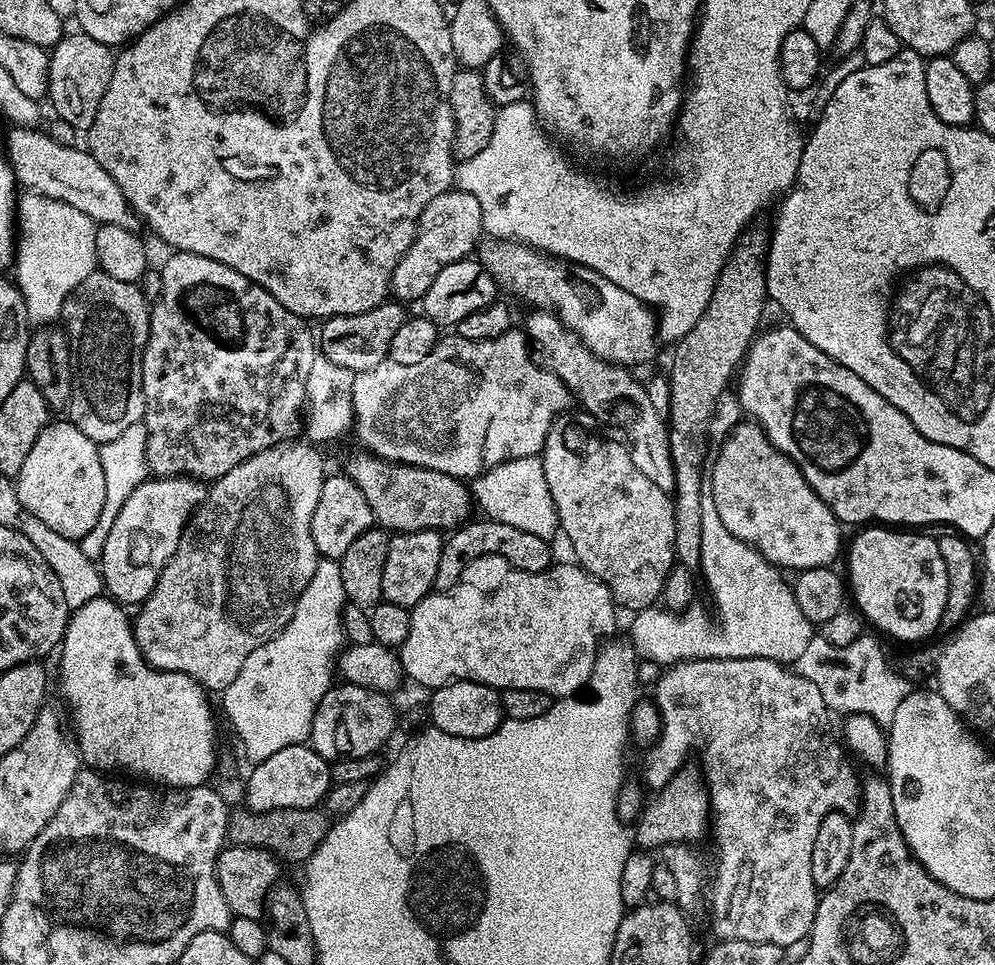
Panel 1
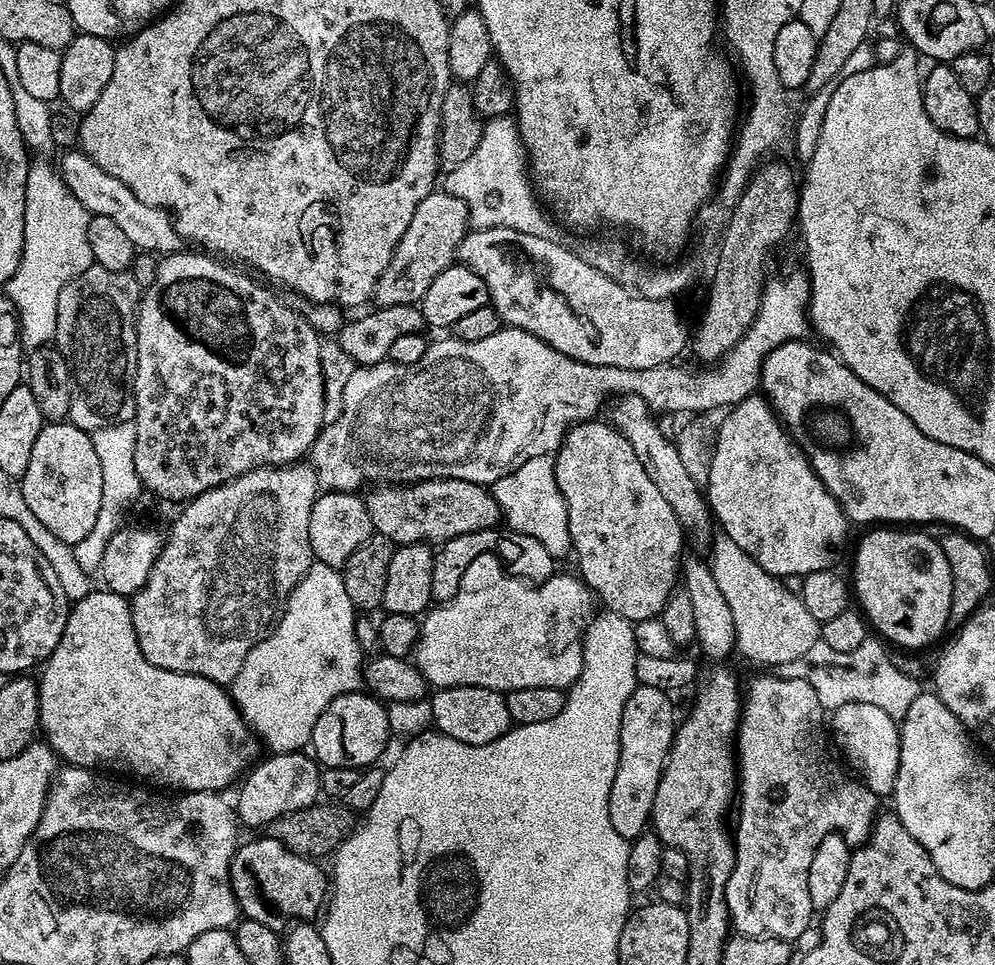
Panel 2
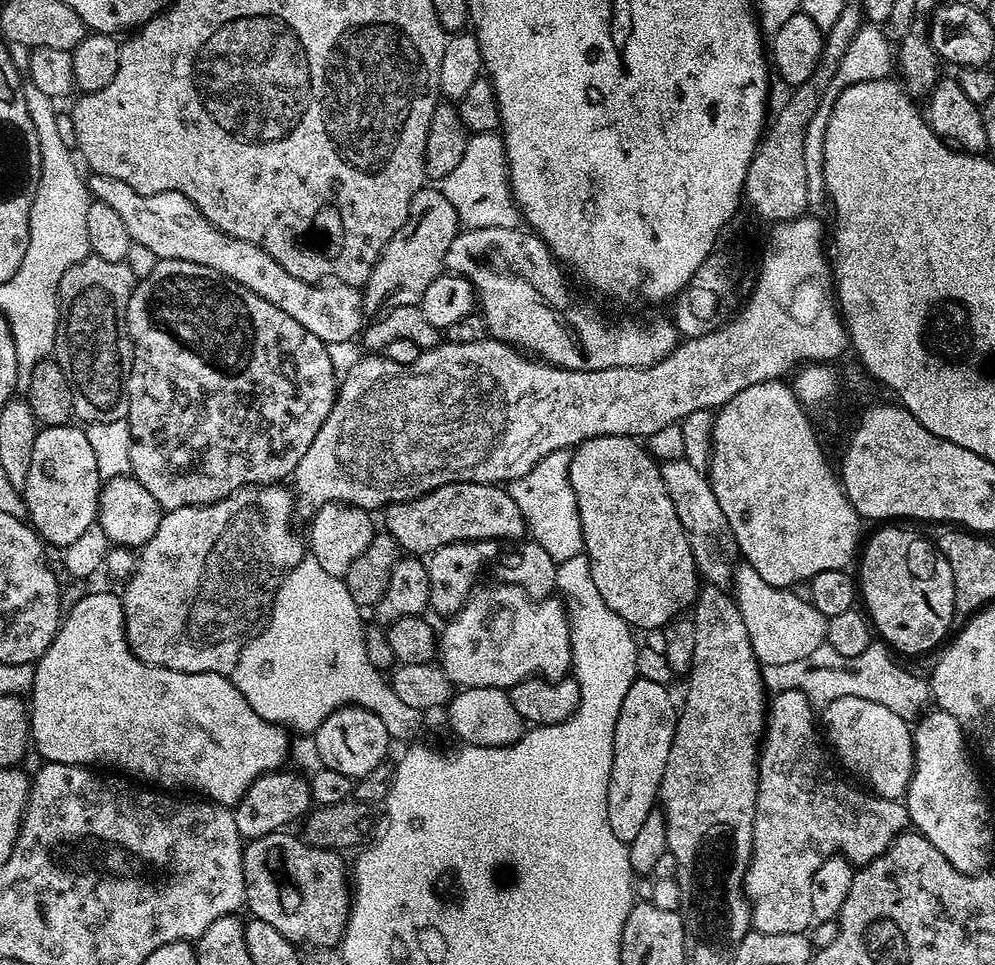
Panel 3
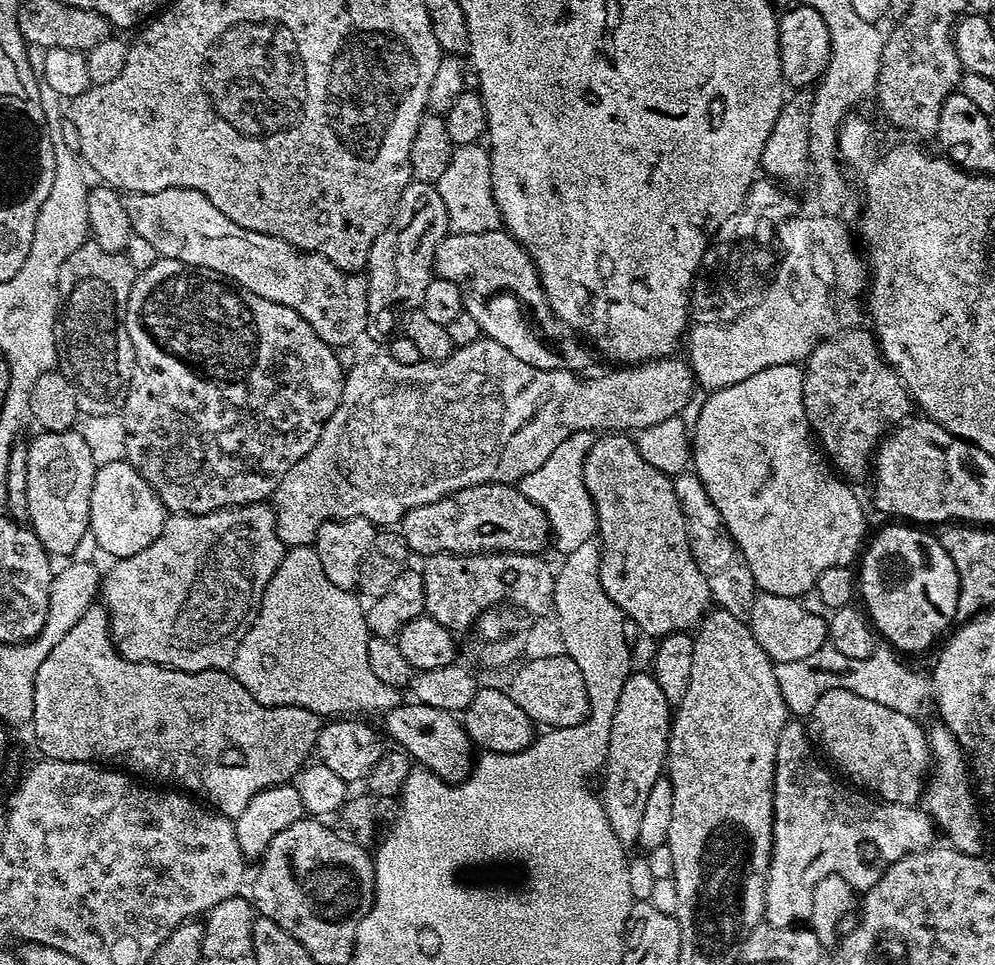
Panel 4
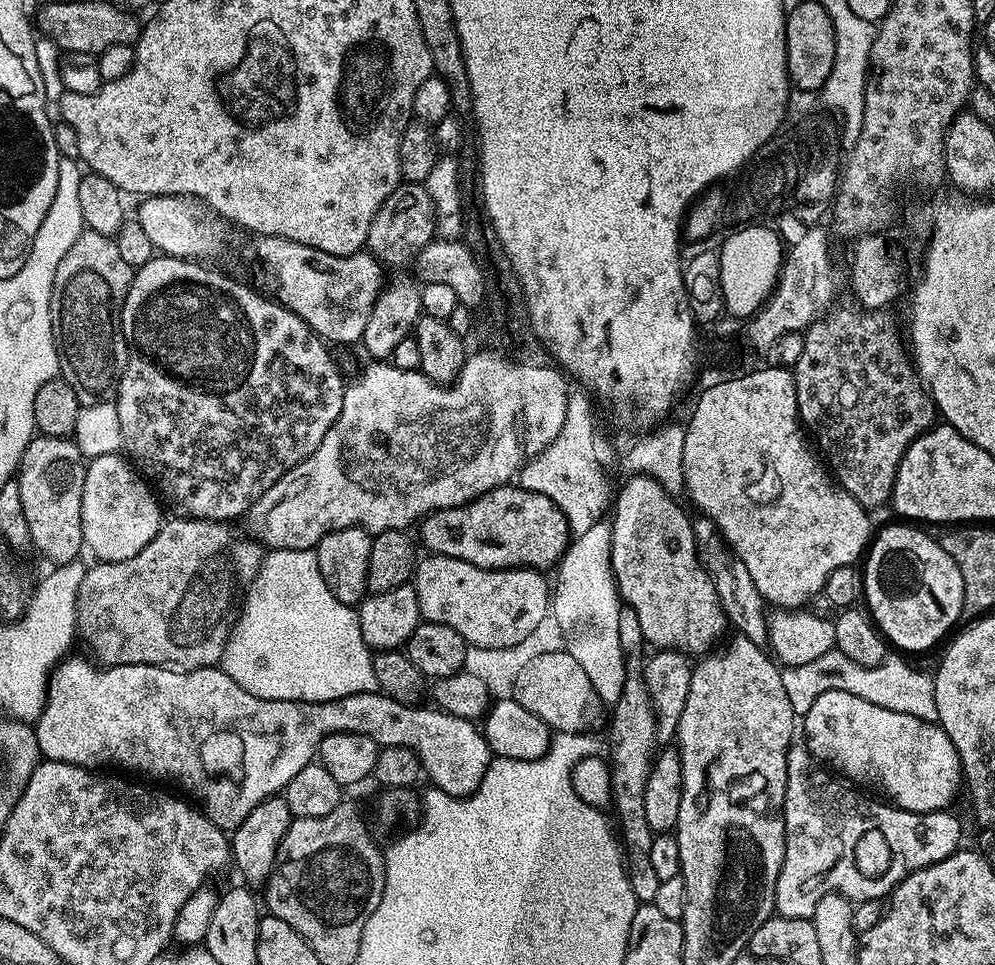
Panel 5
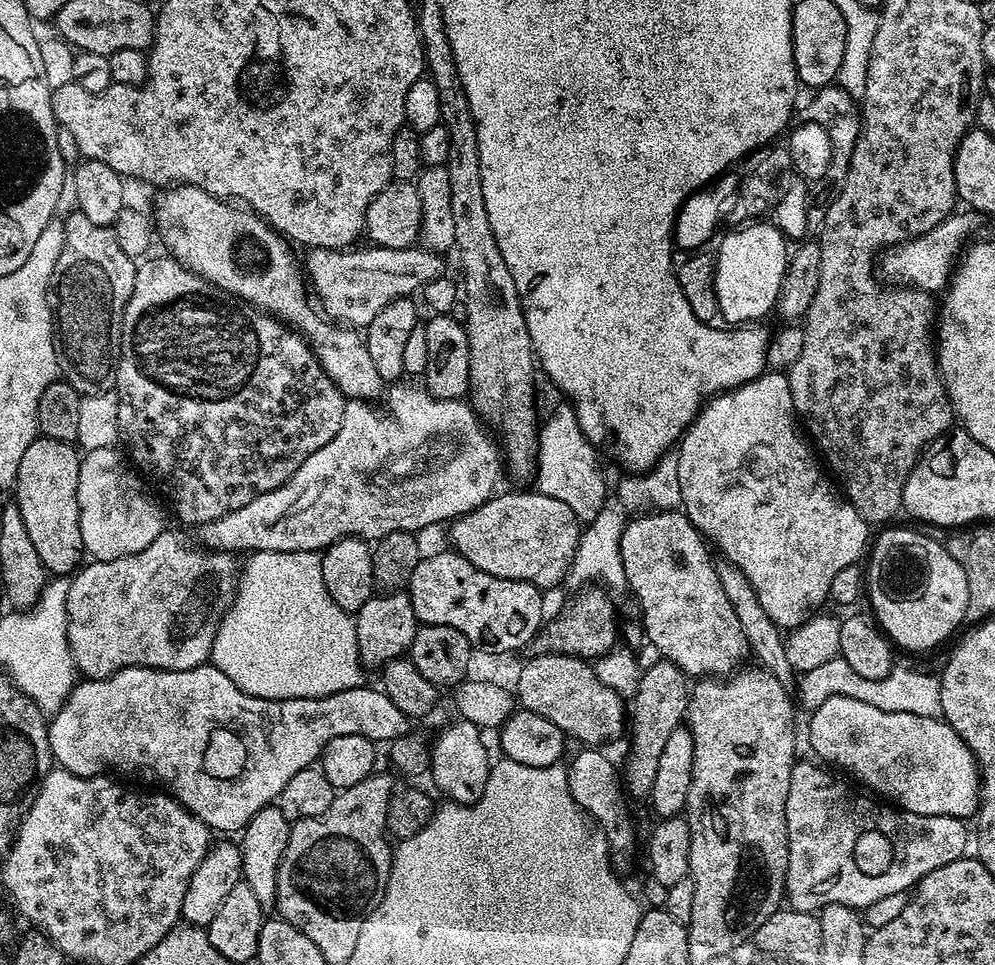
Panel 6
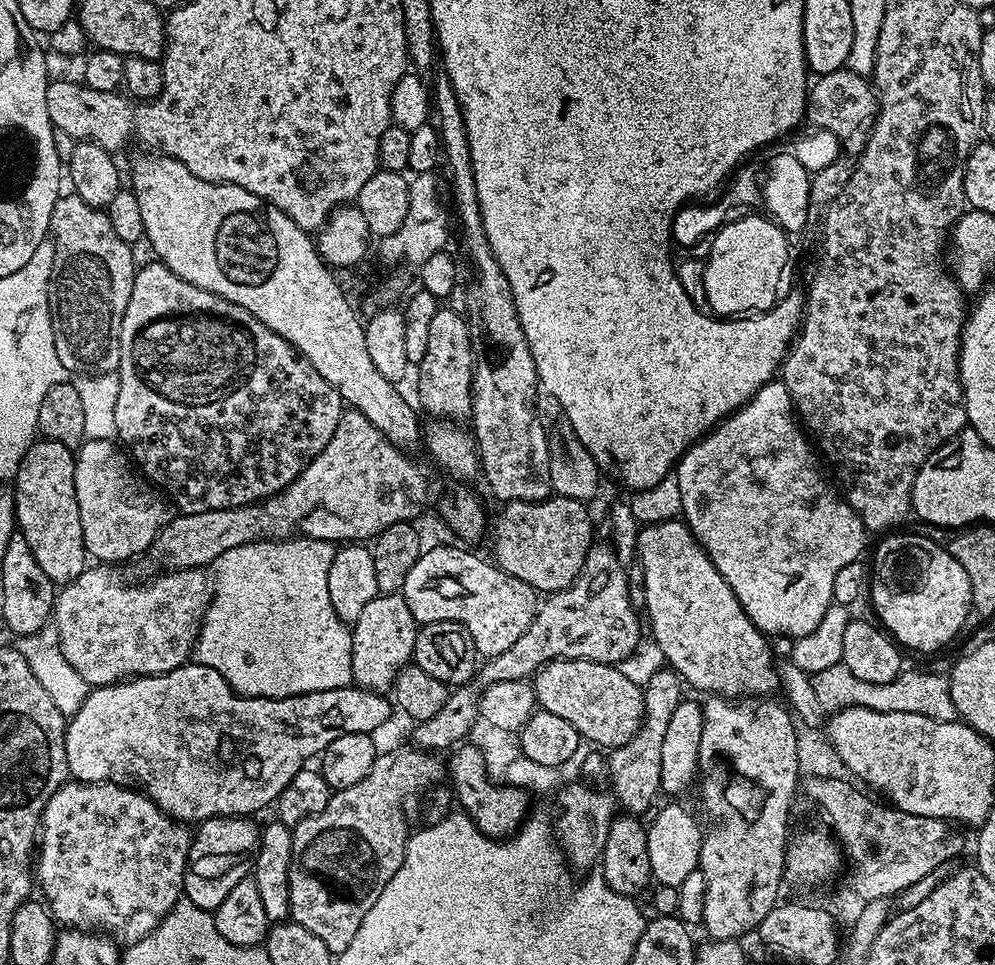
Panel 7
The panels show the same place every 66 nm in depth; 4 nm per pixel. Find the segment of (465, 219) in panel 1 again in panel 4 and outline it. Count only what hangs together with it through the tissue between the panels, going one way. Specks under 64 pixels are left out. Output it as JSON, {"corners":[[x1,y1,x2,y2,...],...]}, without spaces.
{"corners":[[413,180,406,186,406,190,402,190,386,230,382,230,382,234,374,238,374,246,370,246,366,265,366,332,369,337,372,335,381,341,391,337,397,331,404,313,419,309,422,297,426,295,426,286,430,286,434,279,434,250,438,250,438,242,442,242,442,238,449,235,449,232,446,202,442,202,442,194,438,194,435,184]]}

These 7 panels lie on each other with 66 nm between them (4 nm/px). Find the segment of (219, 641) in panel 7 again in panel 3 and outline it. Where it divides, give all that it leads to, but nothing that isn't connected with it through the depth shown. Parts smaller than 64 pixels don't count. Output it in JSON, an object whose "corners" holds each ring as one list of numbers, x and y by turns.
{"corners":[[305,554,298,566,284,575,272,597,266,623,245,643,238,666,230,673,232,683,242,698,250,702,254,714,274,724,312,734,326,717,334,714,334,710,356,704,359,708,378,714,393,741,415,741,422,713,417,708,406,706,406,702,394,694,391,683,385,677,384,680,380,677,383,676,381,669,375,668,370,662,364,641,366,624,360,621,360,615,362,609,354,602,354,598,350,598,350,590,346,590,343,579,326,574,326,570,318,566,318,558]]}

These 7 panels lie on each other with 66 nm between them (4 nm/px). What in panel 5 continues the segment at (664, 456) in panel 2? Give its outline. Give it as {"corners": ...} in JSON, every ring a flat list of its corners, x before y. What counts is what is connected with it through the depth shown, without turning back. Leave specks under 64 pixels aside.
{"corners":[[705,516,695,517,692,521,692,529,700,564,715,583,719,602,728,618,729,625,739,635,749,638,750,642,765,647,768,642,768,610,765,598,755,585,750,570,747,570,746,564,738,559,735,552,725,543,711,519]]}

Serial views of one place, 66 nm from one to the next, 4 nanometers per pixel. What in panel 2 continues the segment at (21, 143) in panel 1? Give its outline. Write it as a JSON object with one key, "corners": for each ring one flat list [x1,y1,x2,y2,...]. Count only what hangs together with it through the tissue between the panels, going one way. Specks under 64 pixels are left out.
{"corners":[[68,150,61,156,64,157,58,163,58,171,64,178,64,185,72,191,74,198,78,198,78,202,82,202,89,214,111,218,141,253,167,254,181,251,182,237,176,231,173,217,165,209,142,202,138,194,126,186,126,182,118,182,114,174,106,174,106,170,85,156,83,151]]}

